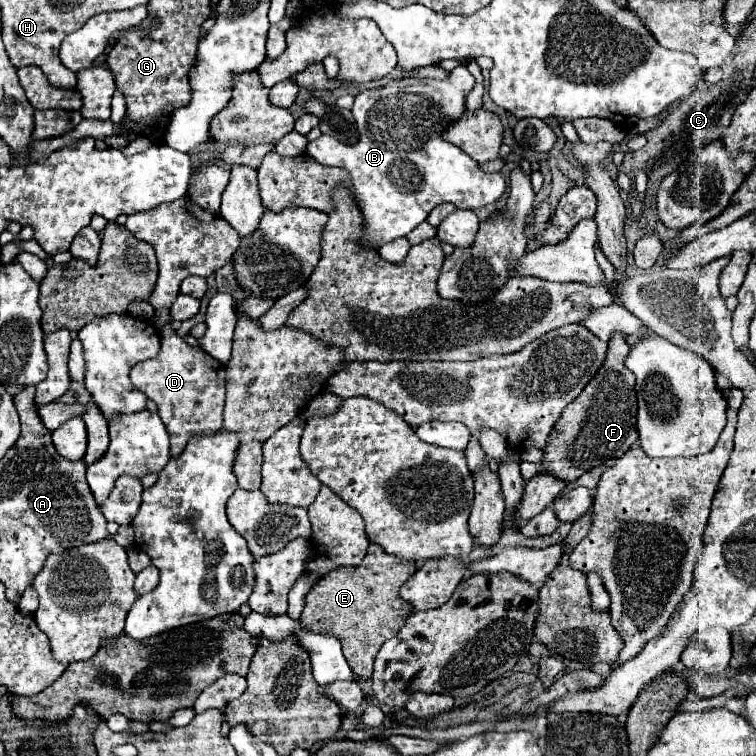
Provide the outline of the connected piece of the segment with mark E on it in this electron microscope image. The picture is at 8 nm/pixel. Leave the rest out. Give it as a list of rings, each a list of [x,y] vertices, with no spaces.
[[[370,544],[362,564],[352,568],[338,568],[320,578],[320,582],[306,596],[306,606],[300,622],[320,634],[336,636],[342,642],[344,656],[358,678],[372,678],[374,658],[380,646],[396,636],[412,612],[400,600],[400,586],[416,572],[416,566],[404,558],[386,554],[378,544]]]

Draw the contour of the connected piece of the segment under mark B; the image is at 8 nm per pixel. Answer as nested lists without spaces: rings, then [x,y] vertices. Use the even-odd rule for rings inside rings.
[[[466,66],[454,69],[450,78],[434,80],[434,78],[394,78],[382,88],[364,90],[356,96],[352,106],[354,120],[358,124],[358,142],[342,144],[332,136],[320,136],[318,140],[308,144],[308,154],[316,158],[324,166],[342,166],[350,172],[356,198],[360,200],[360,208],[368,222],[370,244],[380,246],[384,242],[406,236],[418,224],[422,224],[434,206],[450,202],[460,210],[474,210],[486,204],[496,202],[506,192],[506,180],[502,174],[486,174],[480,166],[470,160],[460,148],[442,140],[442,132],[448,124],[462,116],[466,110],[464,96],[473,88],[473,76]]]

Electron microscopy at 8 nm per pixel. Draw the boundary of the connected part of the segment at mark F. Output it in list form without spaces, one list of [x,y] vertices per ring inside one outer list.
[[[624,334],[612,336],[608,340],[608,352],[602,368],[590,380],[590,384],[582,390],[582,394],[566,406],[558,424],[554,426],[548,448],[544,448],[544,472],[564,480],[574,482],[584,472],[602,466],[610,458],[620,458],[626,454],[638,440],[636,432],[636,390],[634,390],[634,374],[626,368],[626,356],[630,346]]]

